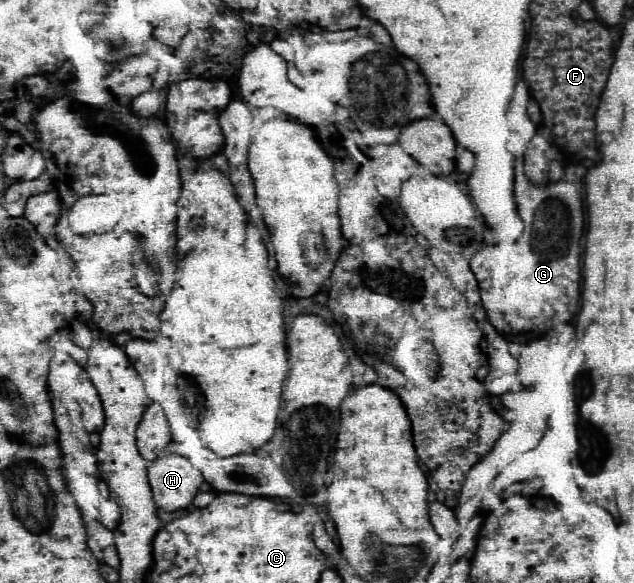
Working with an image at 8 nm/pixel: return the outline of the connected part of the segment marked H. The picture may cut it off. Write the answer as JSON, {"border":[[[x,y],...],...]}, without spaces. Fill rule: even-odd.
{"border":[[[162,452],[150,464],[150,484],[154,500],[164,510],[180,510],[192,502],[202,484],[202,474],[180,454]]]}

